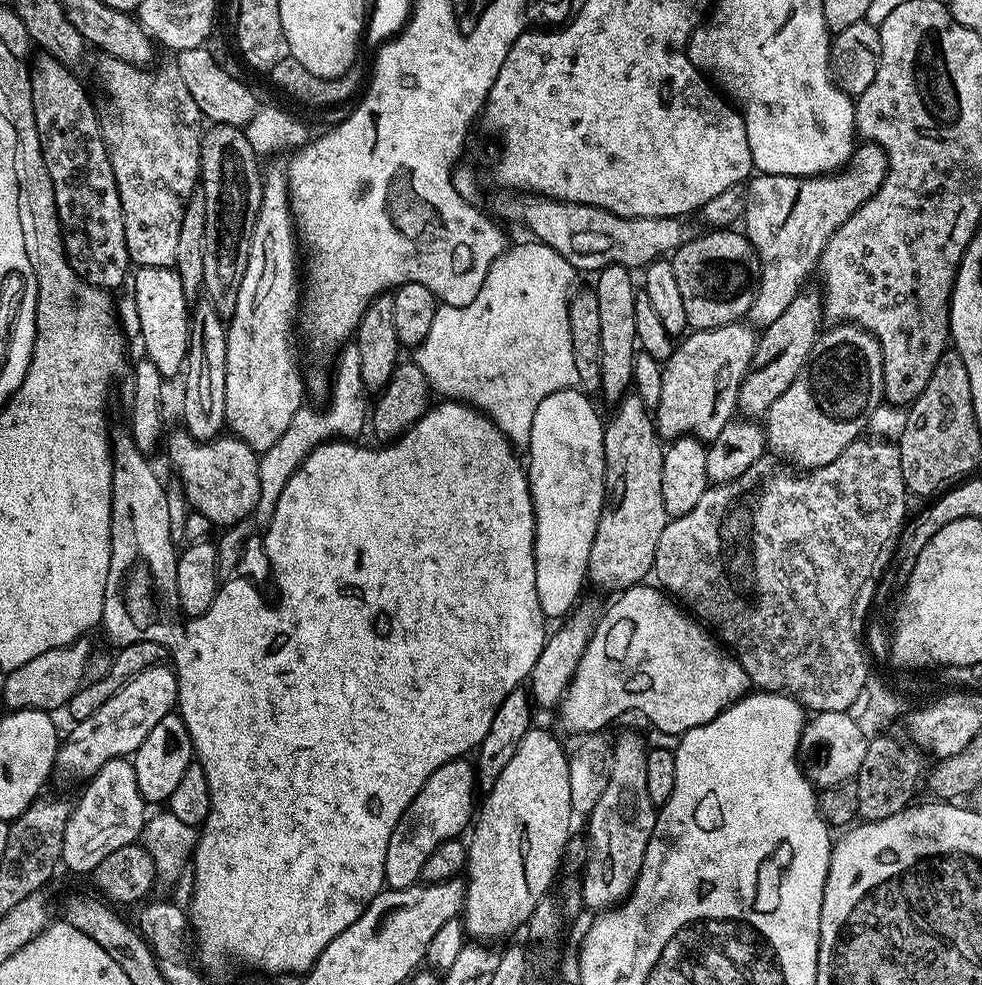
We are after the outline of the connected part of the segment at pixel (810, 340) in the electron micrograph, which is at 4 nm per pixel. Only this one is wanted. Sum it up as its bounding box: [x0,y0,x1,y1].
[736,290,822,417]

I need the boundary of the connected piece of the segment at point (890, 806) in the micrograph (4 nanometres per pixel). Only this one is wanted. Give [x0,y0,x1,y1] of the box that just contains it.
[854,734,926,821]

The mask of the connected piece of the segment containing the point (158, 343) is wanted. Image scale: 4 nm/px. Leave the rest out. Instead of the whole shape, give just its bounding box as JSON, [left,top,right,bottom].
[131,266,190,377]

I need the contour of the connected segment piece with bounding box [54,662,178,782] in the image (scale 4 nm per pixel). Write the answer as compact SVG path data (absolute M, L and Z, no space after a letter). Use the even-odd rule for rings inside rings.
M161 662L142 670L142 674L134 674L134 678L130 678L110 699L102 702L102 706L98 706L98 710L94 710L90 718L77 720L71 725L72 733L65 740L63 737L62 743L56 750L55 775L57 777L60 775L64 780L84 782L95 772L102 770L106 762L131 757L138 750L138 746L146 742L146 734L150 734L150 730L154 730L154 726L158 726L158 722L162 722L162 718L166 718L166 714L177 707L177 694L176 673L167 663Z

